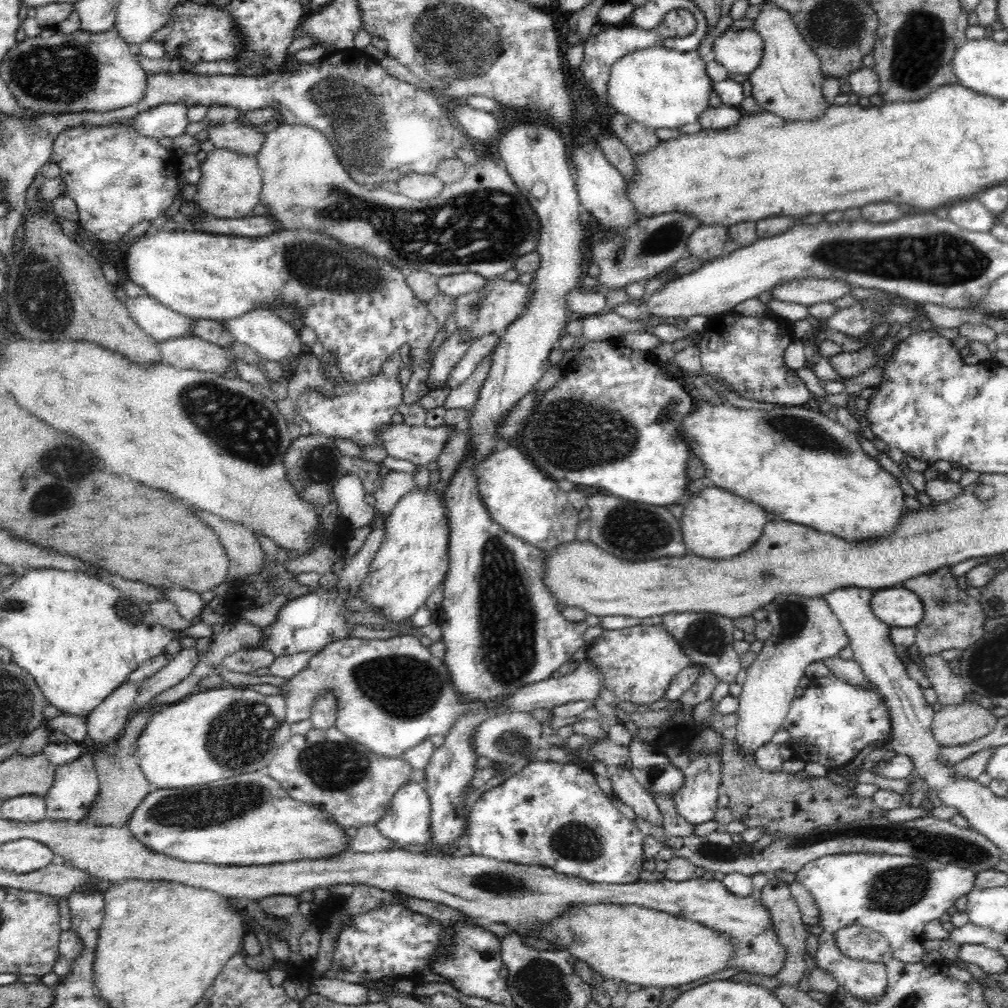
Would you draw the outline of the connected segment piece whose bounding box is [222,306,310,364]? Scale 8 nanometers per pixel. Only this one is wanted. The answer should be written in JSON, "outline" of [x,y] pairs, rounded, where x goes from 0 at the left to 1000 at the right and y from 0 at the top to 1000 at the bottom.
{"outline":[[[259,304],[250,306],[248,310],[244,310],[244,312],[236,313],[236,315],[222,317],[220,322],[230,330],[233,337],[250,343],[255,351],[263,355],[263,357],[284,361],[290,359],[291,355],[300,355],[302,351],[308,349],[306,345],[303,345],[298,340],[296,328],[288,320],[278,316],[272,309],[260,306]]]}

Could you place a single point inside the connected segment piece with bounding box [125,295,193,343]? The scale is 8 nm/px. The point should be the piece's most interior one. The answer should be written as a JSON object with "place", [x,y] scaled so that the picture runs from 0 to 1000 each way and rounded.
{"place":[157,318]}

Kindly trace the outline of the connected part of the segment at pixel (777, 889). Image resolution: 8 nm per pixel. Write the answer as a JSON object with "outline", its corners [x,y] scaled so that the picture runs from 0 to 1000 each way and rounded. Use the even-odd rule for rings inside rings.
{"outline":[[[769,870],[761,875],[761,878],[755,883],[755,896],[762,903],[765,909],[768,925],[772,928],[772,935],[779,940],[780,948],[776,960],[771,964],[771,971],[774,976],[791,979],[794,972],[800,966],[800,950],[799,934],[801,933],[801,923],[796,915],[794,900],[788,892],[785,891],[783,877],[778,876]]]}

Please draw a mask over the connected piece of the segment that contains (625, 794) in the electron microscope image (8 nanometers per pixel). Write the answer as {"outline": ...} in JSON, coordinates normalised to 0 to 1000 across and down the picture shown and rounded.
{"outline":[[[618,761],[609,762],[606,765],[608,786],[617,796],[618,802],[627,802],[631,811],[638,812],[645,817],[656,819],[658,810],[654,800],[626,765]]]}

